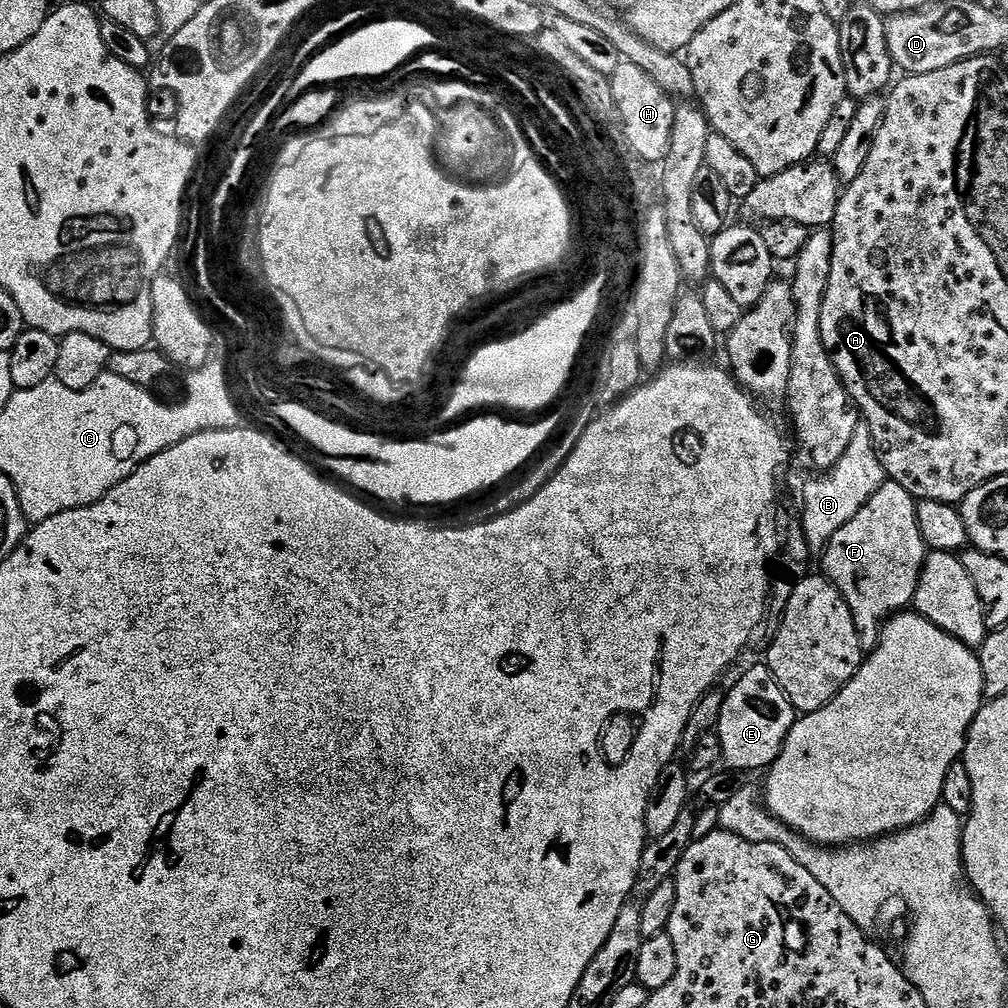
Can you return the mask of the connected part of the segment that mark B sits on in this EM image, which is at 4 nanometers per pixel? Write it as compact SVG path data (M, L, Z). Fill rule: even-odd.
M862 422L854 430L854 438L850 438L850 446L846 446L846 454L838 458L836 465L821 471L817 480L812 480L804 488L804 537L808 543L809 553L823 553L824 548L862 510L868 499L872 497L886 477L882 470L882 462L878 462L878 454L874 454L874 438L870 438L870 430Z

